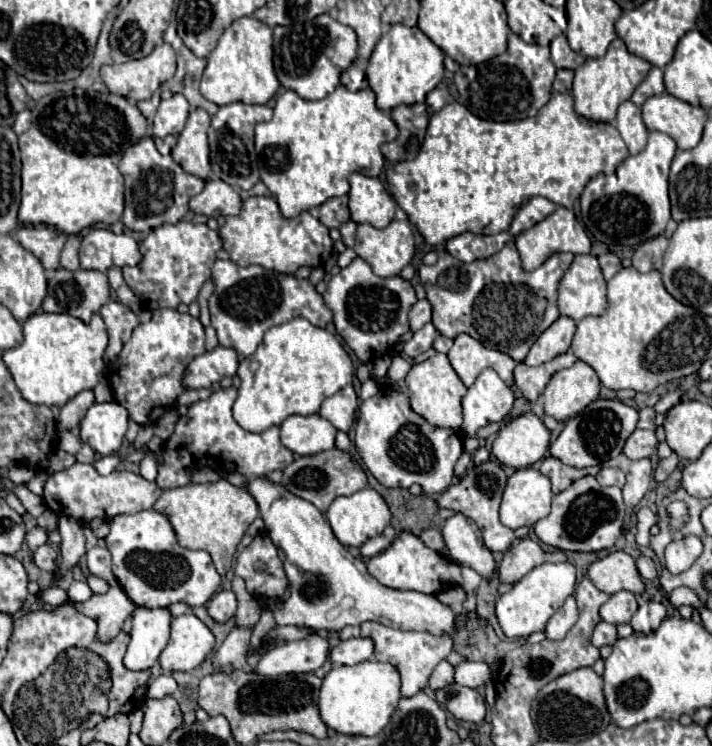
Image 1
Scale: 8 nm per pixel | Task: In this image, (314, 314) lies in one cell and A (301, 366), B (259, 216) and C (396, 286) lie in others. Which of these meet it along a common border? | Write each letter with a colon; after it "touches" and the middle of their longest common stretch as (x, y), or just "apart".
A: touches (282, 324)
B: touches (261, 266)
C: touches (328, 308)

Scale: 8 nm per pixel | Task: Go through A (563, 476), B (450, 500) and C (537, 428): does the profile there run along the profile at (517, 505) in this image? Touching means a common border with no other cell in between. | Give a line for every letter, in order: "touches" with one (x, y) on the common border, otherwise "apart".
A: touches (547, 478)
B: touches (499, 507)
C: touches (527, 466)

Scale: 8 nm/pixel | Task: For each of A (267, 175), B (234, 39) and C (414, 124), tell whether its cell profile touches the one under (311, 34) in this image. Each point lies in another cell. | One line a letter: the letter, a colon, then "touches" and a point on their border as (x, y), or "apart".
A: touches (312, 99)
B: touches (272, 58)
C: apart

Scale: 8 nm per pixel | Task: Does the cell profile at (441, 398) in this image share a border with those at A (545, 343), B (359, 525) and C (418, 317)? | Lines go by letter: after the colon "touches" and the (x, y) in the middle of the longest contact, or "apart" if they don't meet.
A: apart
B: apart
C: apart

